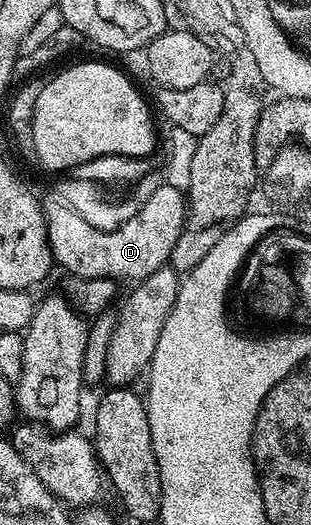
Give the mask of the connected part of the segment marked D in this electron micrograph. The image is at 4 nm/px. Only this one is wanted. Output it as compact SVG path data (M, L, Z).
M160 184L160 187L140 207L137 205L132 214L113 230L94 228L80 216L61 209L59 205L44 202L43 207L53 263L59 269L61 266L62 269L68 270L64 272L73 278L115 278L117 280L149 278L154 272L158 272L158 268L169 265L172 249L174 244L178 244L178 236L184 227L184 217L188 214L185 191L167 184Z

